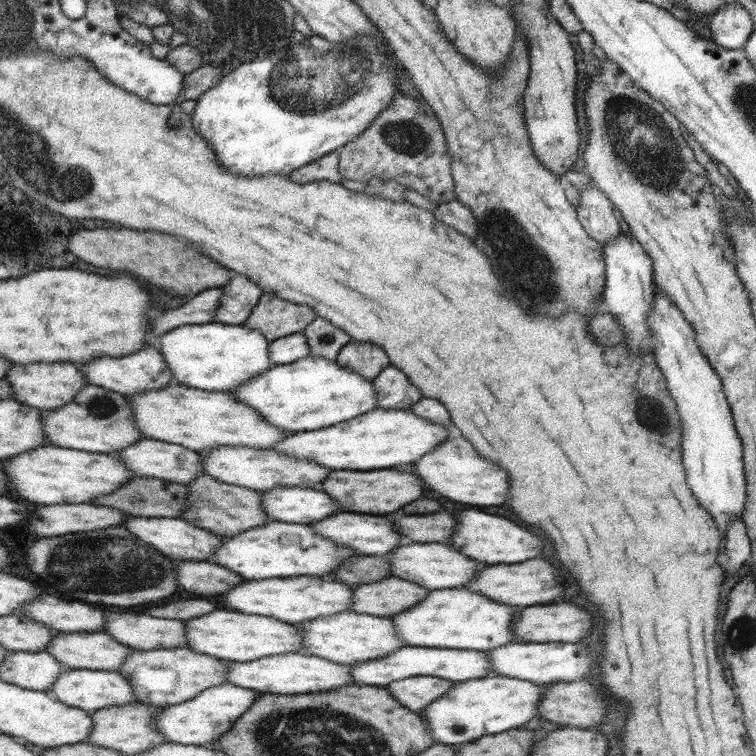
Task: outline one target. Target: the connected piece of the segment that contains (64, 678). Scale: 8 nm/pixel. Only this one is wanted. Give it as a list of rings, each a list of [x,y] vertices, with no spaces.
[[[63,669],[59,678],[47,689],[49,696],[61,701],[70,708],[81,709],[90,715],[107,706],[121,706],[135,701],[135,692],[130,682],[117,671],[100,671],[99,669]]]

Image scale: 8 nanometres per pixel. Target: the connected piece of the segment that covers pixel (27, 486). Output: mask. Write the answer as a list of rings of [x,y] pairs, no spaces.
[[[47,444],[19,453],[5,461],[3,472],[7,474],[9,486],[23,500],[33,504],[83,504],[99,495],[111,493],[123,486],[135,474],[125,468],[114,455],[97,454],[79,449],[59,448]]]

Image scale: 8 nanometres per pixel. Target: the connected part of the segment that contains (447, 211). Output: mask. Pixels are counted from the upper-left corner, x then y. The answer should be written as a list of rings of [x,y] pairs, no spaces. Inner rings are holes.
[[[453,199],[452,201],[436,205],[430,212],[437,220],[461,233],[462,236],[473,238],[473,234],[479,234],[477,232],[478,225],[474,224],[474,216],[471,214],[470,208],[461,204],[459,200]]]

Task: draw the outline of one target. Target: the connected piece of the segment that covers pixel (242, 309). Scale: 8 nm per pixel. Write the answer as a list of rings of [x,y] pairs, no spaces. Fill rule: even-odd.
[[[232,274],[231,280],[221,287],[222,298],[213,313],[219,324],[241,325],[257,305],[263,292],[245,276]]]

